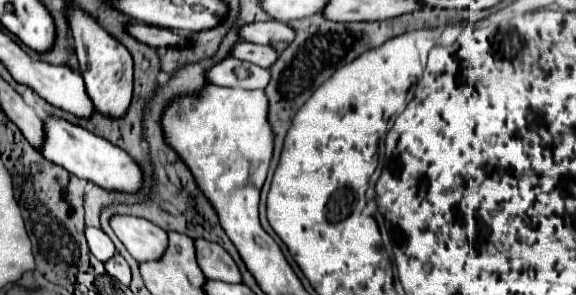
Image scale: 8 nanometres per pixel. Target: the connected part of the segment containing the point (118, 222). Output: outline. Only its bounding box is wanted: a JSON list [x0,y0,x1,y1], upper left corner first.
[111,214,167,262]

